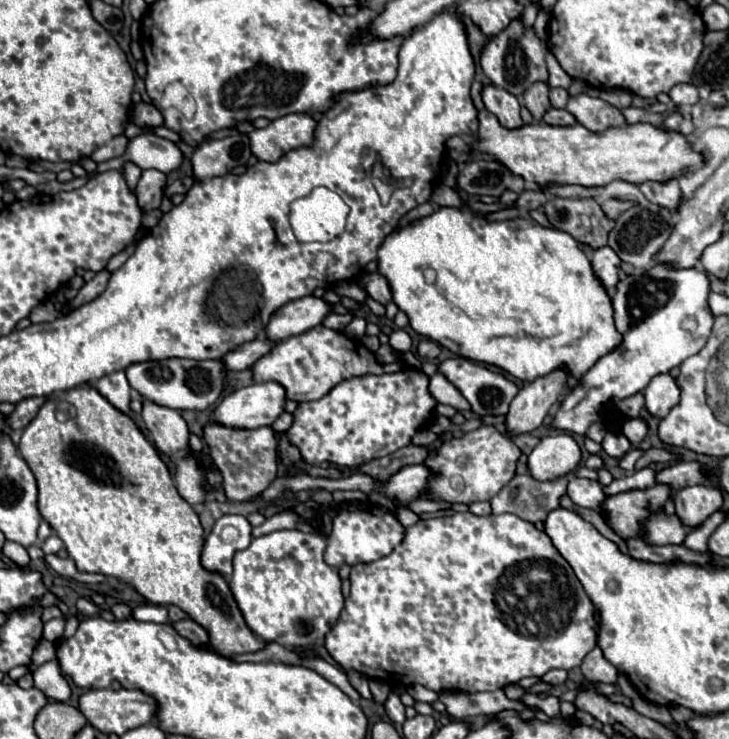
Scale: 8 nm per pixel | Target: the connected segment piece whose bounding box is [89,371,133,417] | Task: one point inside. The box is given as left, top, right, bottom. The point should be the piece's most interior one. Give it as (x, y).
(115, 387)

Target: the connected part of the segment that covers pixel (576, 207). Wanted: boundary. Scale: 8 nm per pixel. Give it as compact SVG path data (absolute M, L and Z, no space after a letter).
M553 197L543 205L543 213L555 229L573 235L593 251L607 245L607 235L615 223L603 213L595 199Z

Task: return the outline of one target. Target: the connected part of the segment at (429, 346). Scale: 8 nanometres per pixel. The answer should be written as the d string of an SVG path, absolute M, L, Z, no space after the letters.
M421 341L419 347L417 347L417 353L423 359L433 359L433 357L439 355L439 347L433 341Z

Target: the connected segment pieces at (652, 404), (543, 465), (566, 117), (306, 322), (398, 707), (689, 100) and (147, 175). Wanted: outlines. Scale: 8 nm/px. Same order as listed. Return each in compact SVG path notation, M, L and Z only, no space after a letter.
M669 373L653 377L651 383L643 389L645 409L653 417L665 417L679 403L679 387Z
M549 435L529 455L529 471L539 481L549 481L571 473L581 461L581 449L577 441L567 435Z
M553 107L545 113L543 121L547 125L563 125L563 127L569 127L569 125L577 123L577 119L569 111L565 111L565 109L553 109Z
M301 297L289 301L271 315L265 327L265 337L273 343L279 343L287 337L305 333L307 329L319 325L327 313L331 313L331 305L317 297Z
M395 693L389 695L389 699L385 701L385 711L393 723L405 721L405 705L399 701L399 695L395 695Z
M679 83L669 91L675 105L695 105L699 101L699 91L691 83Z
M145 169L135 187L139 207L143 211L159 207L161 197L163 197L163 187L165 187L165 173L161 173L157 169Z

